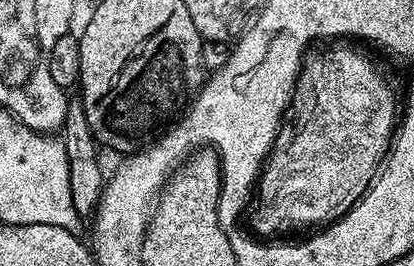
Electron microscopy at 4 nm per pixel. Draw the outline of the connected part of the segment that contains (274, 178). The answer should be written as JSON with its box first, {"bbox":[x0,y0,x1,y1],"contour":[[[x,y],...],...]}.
{"bbox":[252,42,398,238],"contour":[[[336,42],[333,48],[315,49],[312,59],[307,59],[300,66],[300,77],[296,79],[296,89],[292,95],[292,102],[284,114],[284,121],[276,134],[276,140],[268,153],[266,163],[258,177],[258,192],[260,188],[260,201],[252,212],[252,228],[260,238],[280,238],[283,232],[292,232],[295,228],[308,228],[311,224],[323,225],[325,222],[335,222],[348,213],[357,202],[364,198],[365,192],[372,187],[382,165],[385,163],[389,144],[398,125],[398,112],[396,114],[396,92],[388,85],[388,80],[372,65],[368,56],[363,56],[356,48],[347,48],[347,43]]]}

